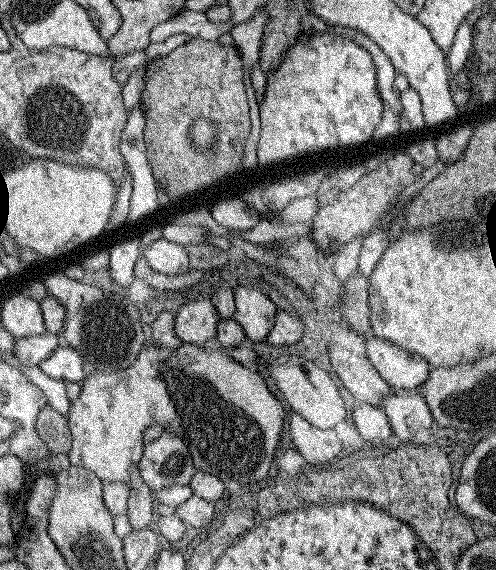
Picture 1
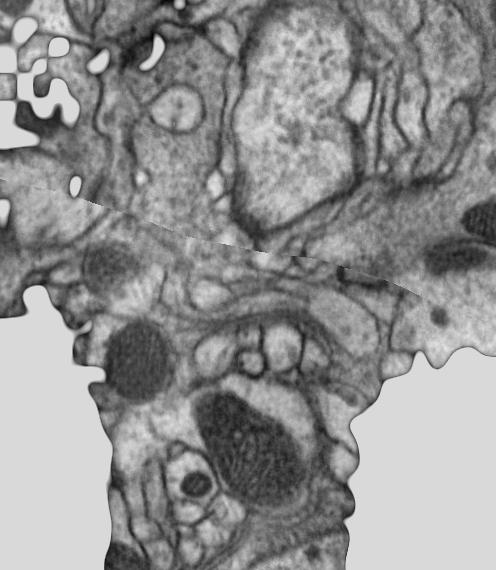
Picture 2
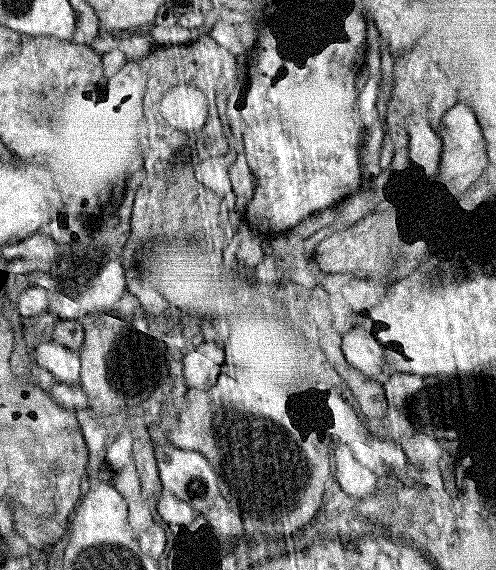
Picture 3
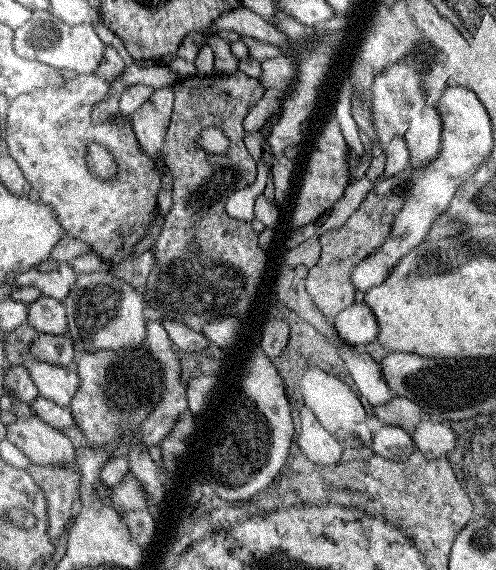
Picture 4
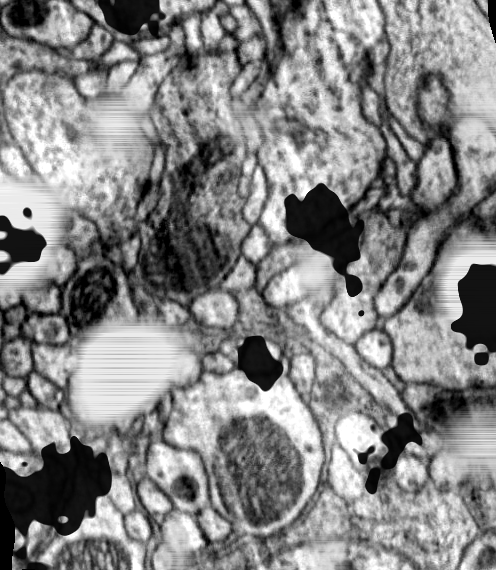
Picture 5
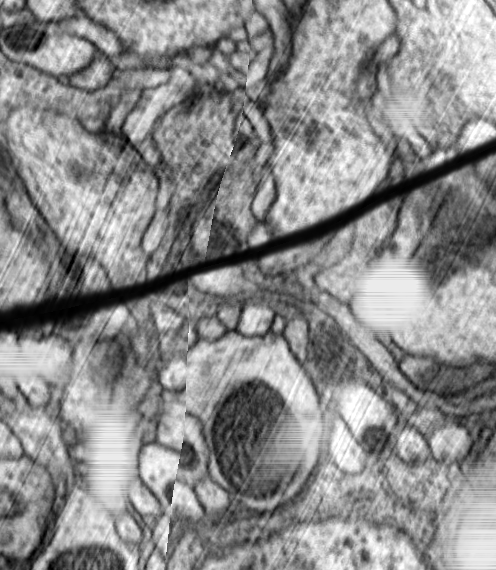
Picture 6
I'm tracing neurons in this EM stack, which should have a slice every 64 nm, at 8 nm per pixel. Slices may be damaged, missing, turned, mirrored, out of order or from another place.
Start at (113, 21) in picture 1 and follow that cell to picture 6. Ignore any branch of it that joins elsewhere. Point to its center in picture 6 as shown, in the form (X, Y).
(99, 75)

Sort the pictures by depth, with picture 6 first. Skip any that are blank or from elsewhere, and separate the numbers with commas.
6, 5, 4, 3, 2, 1

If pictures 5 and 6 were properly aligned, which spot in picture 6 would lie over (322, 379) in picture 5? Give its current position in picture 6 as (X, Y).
(316, 338)

